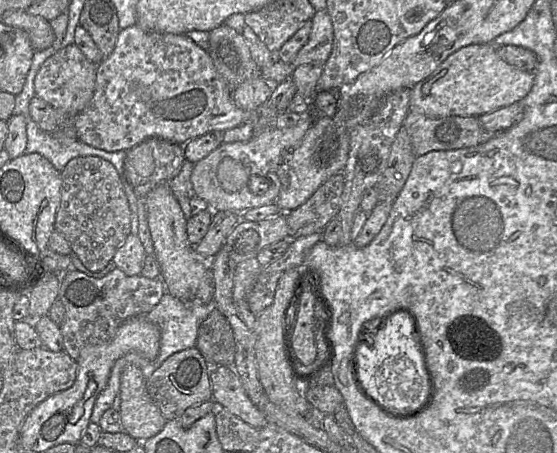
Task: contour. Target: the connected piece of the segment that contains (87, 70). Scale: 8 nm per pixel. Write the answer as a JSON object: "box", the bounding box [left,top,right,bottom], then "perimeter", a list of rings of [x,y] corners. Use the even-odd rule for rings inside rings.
{"box":[34,43,97,144],"perimeter":[[[73,43],[58,50],[41,66],[34,81],[36,96],[57,109],[62,116],[60,127],[53,133],[63,144],[78,141],[73,118],[81,113],[93,98],[96,82],[97,65],[91,62]]]}

